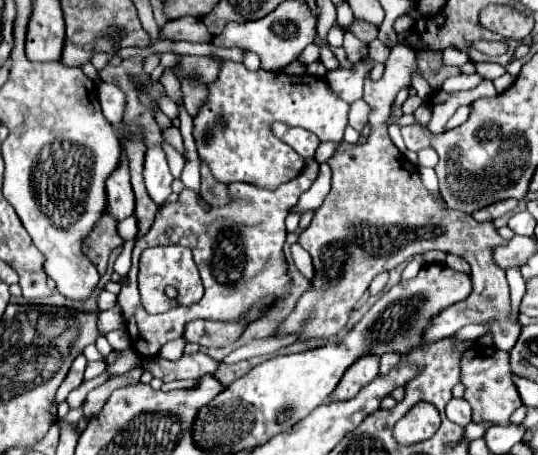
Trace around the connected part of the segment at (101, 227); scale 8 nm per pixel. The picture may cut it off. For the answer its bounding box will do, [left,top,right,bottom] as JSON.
[83,217,123,275]

